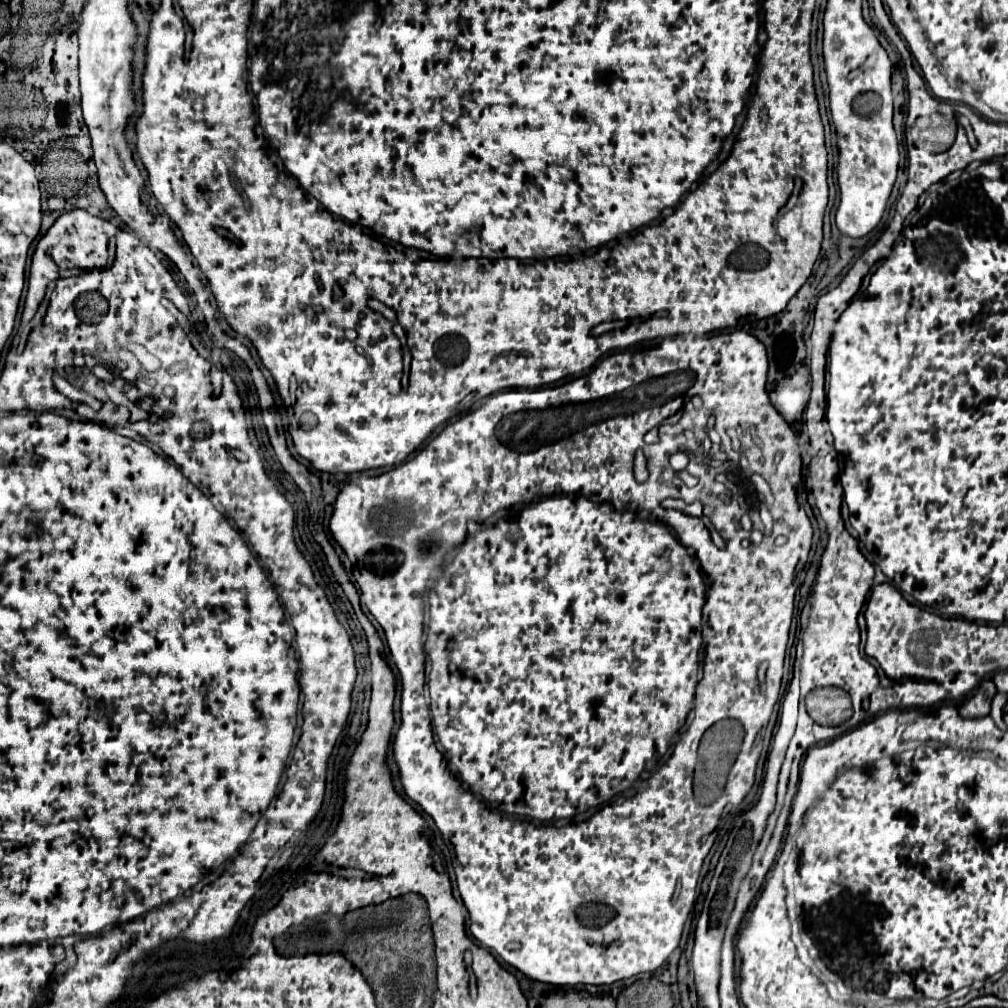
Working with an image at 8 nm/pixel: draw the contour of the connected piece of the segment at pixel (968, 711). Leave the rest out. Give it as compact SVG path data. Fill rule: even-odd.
M985 680L977 692L971 694L971 698L965 698L959 706L959 714L963 718L983 718L989 714L989 706L991 706L991 700L995 696L995 684L991 680Z

